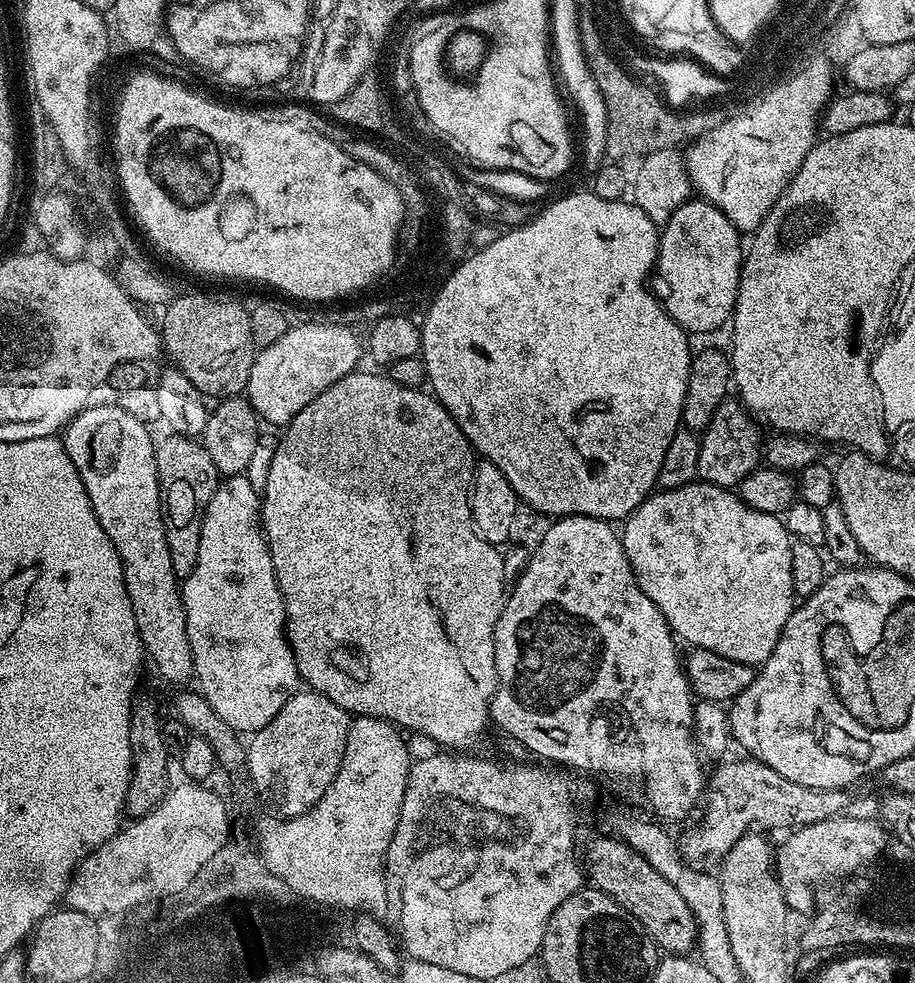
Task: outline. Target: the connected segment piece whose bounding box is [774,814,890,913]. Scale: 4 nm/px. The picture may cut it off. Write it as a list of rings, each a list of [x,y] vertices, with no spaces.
[[[841,814],[824,822],[801,825],[793,829],[774,854],[777,877],[785,885],[786,905],[791,911],[806,912],[814,904],[816,886],[826,886],[829,882],[841,882],[855,875],[864,863],[885,855],[889,833],[885,825],[872,820],[863,820],[860,816]]]

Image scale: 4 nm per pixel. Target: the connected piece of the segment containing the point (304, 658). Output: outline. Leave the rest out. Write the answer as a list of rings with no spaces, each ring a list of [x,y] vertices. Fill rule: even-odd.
[[[357,370],[349,376],[343,376],[338,382],[334,382],[334,386],[322,390],[322,394],[318,394],[318,398],[314,398],[314,402],[310,402],[310,406],[306,406],[301,410],[283,429],[283,432],[284,437],[277,442],[276,449],[272,452],[272,461],[268,464],[268,473],[264,476],[264,488],[262,484],[262,523],[264,525],[264,536],[268,540],[268,549],[274,562],[276,581],[284,599],[284,626],[288,634],[288,642],[292,646],[292,653],[296,659],[301,681],[309,689],[330,698],[335,705],[340,706],[342,710],[353,717],[369,716],[379,720],[389,720],[391,724],[395,724],[401,730],[409,728],[410,731],[417,732],[418,735],[425,736],[426,739],[433,740],[436,744],[441,744],[444,747],[441,749],[444,750],[475,749],[472,747],[483,738],[484,731],[490,728],[492,696],[496,692],[497,686],[496,663],[494,662],[494,634],[496,633],[496,623],[504,609],[506,579],[504,572],[500,569],[500,560],[497,559],[496,552],[488,547],[487,541],[479,535],[473,524],[469,492],[472,488],[472,480],[475,478],[478,456],[472,444],[466,438],[466,434],[462,434],[458,422],[454,422],[452,415],[441,406],[439,400],[432,395],[431,391],[398,386],[398,382],[394,382],[386,374],[380,373],[379,376],[376,372],[363,372],[363,370]]]

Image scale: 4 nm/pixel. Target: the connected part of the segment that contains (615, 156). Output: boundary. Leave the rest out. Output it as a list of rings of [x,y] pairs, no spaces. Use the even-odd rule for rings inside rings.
[[[624,76],[606,80],[606,90],[602,90],[602,102],[606,102],[608,115],[604,155],[609,161],[624,160],[627,156],[643,158],[654,151],[675,149],[714,130],[714,126],[726,119],[726,112],[720,108],[712,108],[709,112],[696,112],[693,116],[679,116],[681,113],[676,110],[664,112],[664,108],[660,108],[660,104],[656,104],[656,100],[652,100],[652,96],[644,92],[644,88],[636,88],[636,84],[632,84],[632,80],[624,80]]]

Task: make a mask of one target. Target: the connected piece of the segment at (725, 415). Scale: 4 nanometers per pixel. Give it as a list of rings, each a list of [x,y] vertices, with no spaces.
[[[726,398],[701,433],[698,478],[703,483],[723,488],[739,487],[742,478],[752,472],[762,458],[762,435],[760,436],[757,427],[757,421],[737,399]]]

